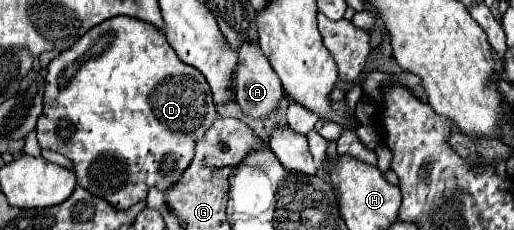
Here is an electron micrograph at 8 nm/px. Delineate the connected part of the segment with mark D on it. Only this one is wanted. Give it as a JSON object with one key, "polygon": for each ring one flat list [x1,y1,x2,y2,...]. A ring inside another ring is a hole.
{"polygon":[[112,17,92,27,72,49,54,57,48,65,44,113,36,133,42,149,62,153,74,161,78,185,108,201,116,211,124,211,144,201,152,187,166,191,176,185,184,169,192,163,194,147,204,131,216,121,216,105,204,75,178,59,168,45,164,31,136,17]]}

